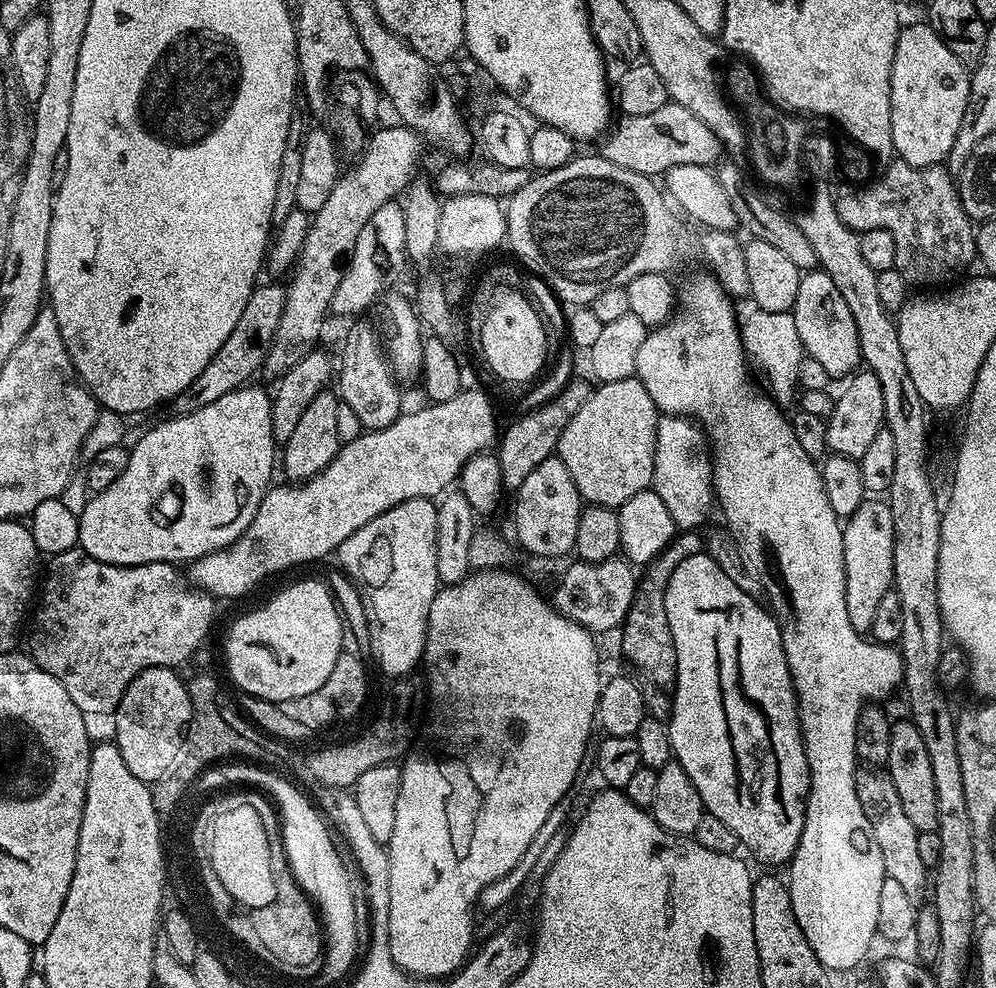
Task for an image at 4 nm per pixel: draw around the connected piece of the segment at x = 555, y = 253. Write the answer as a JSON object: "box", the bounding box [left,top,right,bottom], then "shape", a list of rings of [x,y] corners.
{"box":[507,154,680,306],"shape":[[[593,154],[593,156],[577,155],[569,164],[562,166],[558,170],[550,170],[549,172],[533,175],[526,182],[526,186],[522,186],[522,190],[518,190],[513,196],[507,197],[507,247],[512,247],[513,254],[521,261],[516,260],[519,261],[524,268],[525,266],[528,267],[530,270],[528,272],[531,273],[533,277],[543,279],[556,296],[568,306],[591,305],[592,300],[598,298],[598,294],[602,294],[602,290],[625,287],[634,278],[638,278],[638,274],[671,273],[671,268],[680,260],[680,224],[676,221],[677,213],[670,207],[665,193],[661,191],[658,184],[658,189],[656,189],[656,184],[657,181],[653,179],[653,177],[643,176],[634,170],[622,170],[622,166],[614,166],[614,162],[610,162],[605,156],[599,154]]]}

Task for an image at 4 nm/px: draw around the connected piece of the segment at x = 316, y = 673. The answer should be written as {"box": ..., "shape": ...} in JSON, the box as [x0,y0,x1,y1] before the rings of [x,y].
{"box":[224,580,345,702],"shape":[[[300,580],[289,588],[284,588],[273,600],[265,602],[261,608],[240,616],[228,632],[228,641],[224,644],[224,660],[228,663],[228,672],[232,680],[248,696],[279,702],[290,698],[302,698],[326,682],[334,662],[338,662],[345,647],[344,624],[340,621],[340,612],[336,609],[336,600],[332,592],[320,580]]]}

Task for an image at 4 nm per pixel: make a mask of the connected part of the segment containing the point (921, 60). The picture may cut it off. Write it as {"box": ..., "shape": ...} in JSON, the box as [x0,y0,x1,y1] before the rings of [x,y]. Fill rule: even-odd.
{"box":[890,22,970,166],"shape":[[[927,22],[921,24],[912,24],[901,27],[900,37],[896,43],[896,53],[894,54],[894,62],[892,63],[892,77],[890,78],[890,106],[892,107],[892,147],[895,155],[899,159],[905,160],[910,166],[934,166],[935,164],[944,164],[948,159],[950,150],[954,146],[954,138],[958,138],[958,126],[962,126],[962,114],[966,114],[966,102],[970,98],[970,79],[969,69],[959,60],[954,58],[954,54],[950,54],[950,46],[946,46],[946,42],[942,42],[940,33],[936,31],[933,25]]]}

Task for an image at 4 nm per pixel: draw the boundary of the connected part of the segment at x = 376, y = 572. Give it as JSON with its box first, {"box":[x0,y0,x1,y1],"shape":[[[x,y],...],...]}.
{"box":[334,499,442,678],"shape":[[[431,499],[402,502],[398,506],[386,510],[386,514],[378,514],[378,518],[374,518],[374,522],[366,522],[366,526],[362,526],[362,530],[354,530],[354,534],[350,534],[350,538],[346,538],[346,542],[342,542],[334,553],[335,559],[340,559],[341,570],[356,583],[356,588],[360,591],[360,604],[364,607],[364,620],[368,623],[368,648],[372,651],[372,656],[376,659],[377,666],[386,675],[392,676],[391,678],[411,677],[411,672],[415,668],[419,669],[421,667],[424,658],[426,630],[428,629],[428,619],[430,618],[430,602],[434,602],[437,592],[442,587],[440,579],[438,578],[438,550],[436,549],[438,514],[436,510],[437,505]]]}

